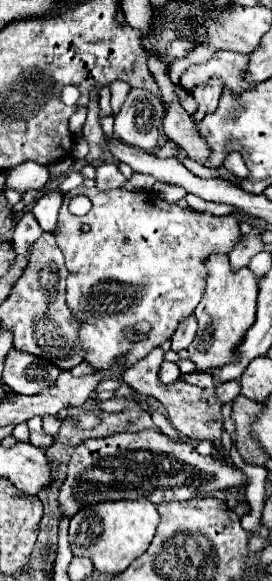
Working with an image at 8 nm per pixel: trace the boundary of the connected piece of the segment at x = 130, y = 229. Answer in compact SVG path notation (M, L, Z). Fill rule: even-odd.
M78 186L76 190L64 196L64 204L58 216L58 246L66 258L68 278L66 278L66 302L72 310L72 316L78 320L78 338L84 348L84 360L96 370L108 370L122 362L122 370L134 366L152 348L170 340L182 320L194 314L194 308L202 300L204 288L204 266L202 260L210 252L230 252L240 240L238 218L230 216L212 216L206 212L190 212L182 210L178 204L168 204L160 196L154 198L146 192L130 192L130 190L98 190ZM84 194L92 200L92 208L86 216L74 216L68 210L68 202ZM82 224L88 224L90 230L84 232ZM138 322L148 322L150 332L136 332Z

